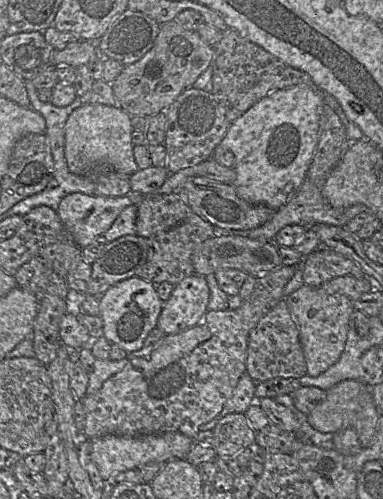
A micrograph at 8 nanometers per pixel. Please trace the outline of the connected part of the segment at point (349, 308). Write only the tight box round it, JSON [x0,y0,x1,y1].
[286,285,354,377]

